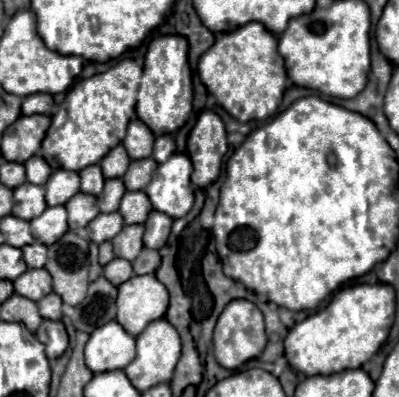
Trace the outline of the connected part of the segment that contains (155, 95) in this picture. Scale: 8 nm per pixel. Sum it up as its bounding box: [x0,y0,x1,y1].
[136,35,192,135]

